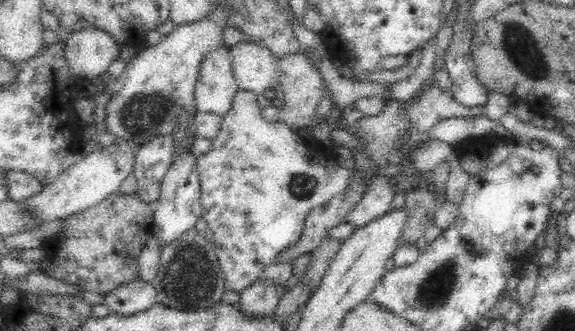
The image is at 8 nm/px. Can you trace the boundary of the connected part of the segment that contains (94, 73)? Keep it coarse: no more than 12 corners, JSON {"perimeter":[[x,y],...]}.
{"perimeter":[[97,27],[72,31],[65,58],[95,82],[121,45]]}

